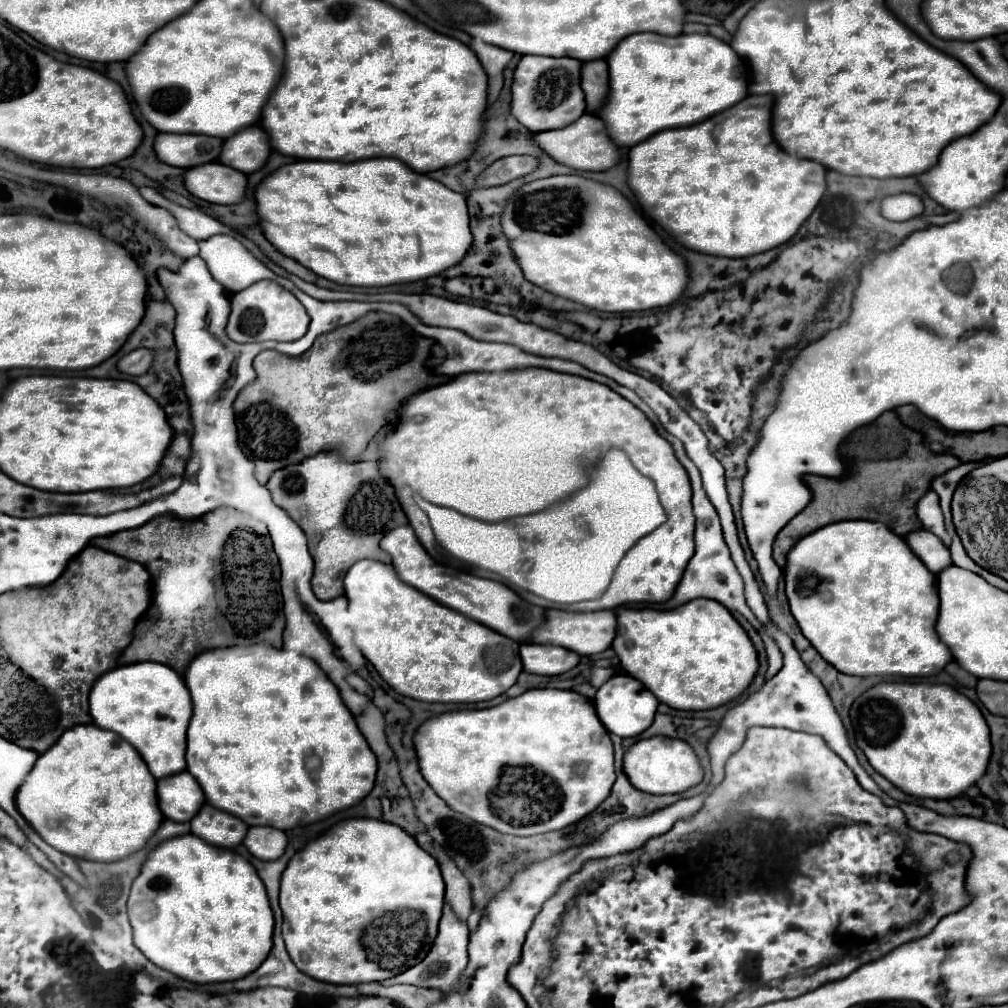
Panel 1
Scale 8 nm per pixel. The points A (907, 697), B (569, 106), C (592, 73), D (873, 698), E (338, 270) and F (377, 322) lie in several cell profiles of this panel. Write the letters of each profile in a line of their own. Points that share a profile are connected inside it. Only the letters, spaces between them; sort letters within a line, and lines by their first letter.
A D
B
C
E
F

